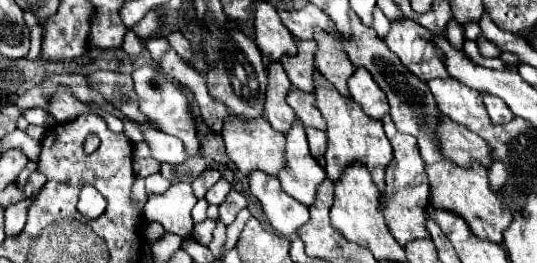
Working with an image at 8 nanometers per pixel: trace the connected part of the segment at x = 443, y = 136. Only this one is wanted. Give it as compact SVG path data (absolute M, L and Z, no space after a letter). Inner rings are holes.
M441 117L441 125L437 129L439 129L439 141L445 159L461 167L467 167L473 161L481 163L487 169L491 167L489 153L485 153L487 149L483 149L483 139L479 135L475 135L463 125L457 125L447 117Z

